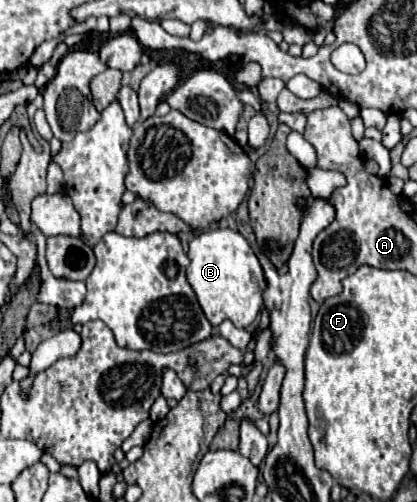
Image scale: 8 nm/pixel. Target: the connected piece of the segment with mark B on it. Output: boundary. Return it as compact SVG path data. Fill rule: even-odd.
M230 228L208 230L192 238L188 248L190 266L188 282L194 288L198 302L212 326L232 320L236 328L248 328L262 308L262 292L266 290L264 270L246 238Z

